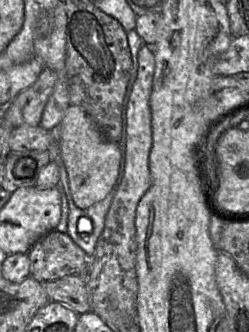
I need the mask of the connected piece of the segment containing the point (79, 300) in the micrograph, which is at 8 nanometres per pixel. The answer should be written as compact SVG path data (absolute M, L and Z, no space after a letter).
M69 275L43 284L50 301L63 303L79 315L91 311L90 292L79 275Z

